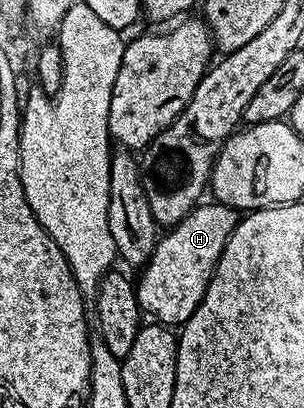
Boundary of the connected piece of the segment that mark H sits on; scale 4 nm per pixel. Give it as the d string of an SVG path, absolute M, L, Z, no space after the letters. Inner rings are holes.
M212 199L201 203L171 226L168 233L157 240L147 265L139 270L140 282L135 282L137 303L145 314L153 313L161 325L182 327L194 315L208 290L216 265L230 239L238 220L237 210Z

